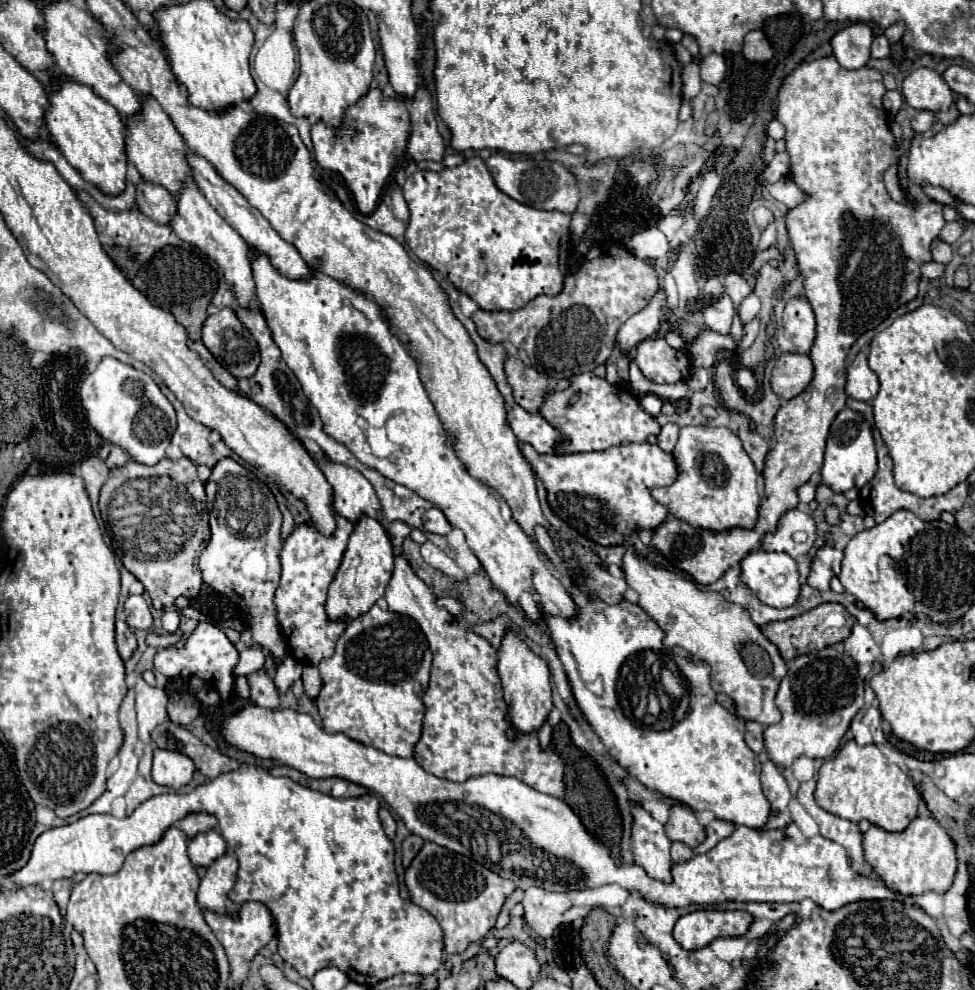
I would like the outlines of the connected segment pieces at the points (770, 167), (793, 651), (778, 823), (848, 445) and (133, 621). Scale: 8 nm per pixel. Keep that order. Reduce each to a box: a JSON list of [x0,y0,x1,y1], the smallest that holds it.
[[763,152,789,184],[761,604,855,662],[761,760,791,828],[821,408,877,494],[125,596,153,630]]

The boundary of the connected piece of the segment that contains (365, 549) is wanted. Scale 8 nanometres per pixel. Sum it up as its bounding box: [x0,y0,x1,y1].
[325,516,393,622]

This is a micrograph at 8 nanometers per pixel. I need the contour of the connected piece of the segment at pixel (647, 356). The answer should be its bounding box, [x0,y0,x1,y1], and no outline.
[635,338,689,384]

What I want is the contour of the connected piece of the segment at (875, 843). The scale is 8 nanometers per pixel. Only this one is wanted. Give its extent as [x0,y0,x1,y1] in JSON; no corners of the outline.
[863,816,957,896]

